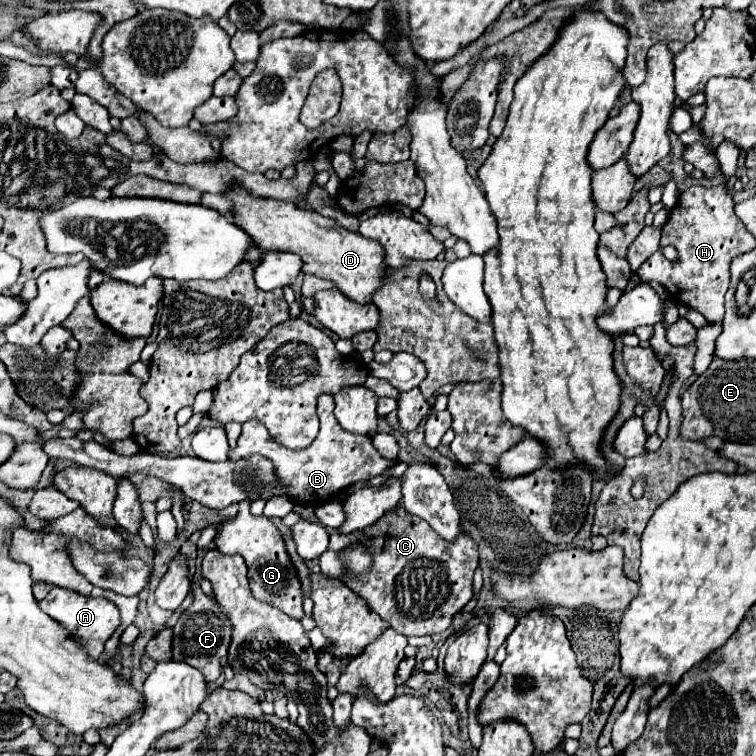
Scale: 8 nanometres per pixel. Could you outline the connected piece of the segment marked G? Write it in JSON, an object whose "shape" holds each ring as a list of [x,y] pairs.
{"shape":[[[248,499],[240,501],[238,506],[238,515],[218,527],[218,537],[214,539],[214,547],[226,555],[242,555],[244,557],[244,561],[248,565],[250,591],[258,601],[284,611],[288,617],[302,619],[304,617],[302,583],[300,583],[298,573],[290,561],[286,543],[284,543],[278,527],[266,515],[260,515],[260,517],[250,515]]]}

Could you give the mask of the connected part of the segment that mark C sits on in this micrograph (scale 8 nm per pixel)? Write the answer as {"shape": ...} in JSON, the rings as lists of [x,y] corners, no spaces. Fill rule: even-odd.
{"shape":[[[396,507],[388,511],[376,525],[368,527],[360,543],[368,543],[372,555],[376,555],[376,563],[368,575],[342,581],[352,585],[352,591],[356,591],[386,623],[390,623],[394,631],[400,631],[402,635],[442,633],[450,627],[452,617],[472,599],[472,575],[478,567],[478,549],[468,533],[456,539],[456,543],[444,543],[444,539],[440,539],[440,535],[436,535],[436,531],[432,531],[424,519],[408,515],[402,507]]]}

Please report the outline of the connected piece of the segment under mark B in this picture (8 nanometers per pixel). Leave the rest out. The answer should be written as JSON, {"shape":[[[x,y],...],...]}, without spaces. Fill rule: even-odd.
{"shape":[[[320,395],[318,397],[318,417],[320,417],[320,433],[314,439],[314,443],[302,451],[286,449],[284,445],[272,441],[268,429],[252,419],[242,425],[242,435],[238,439],[238,445],[234,451],[230,451],[230,459],[238,461],[248,455],[262,455],[274,463],[274,473],[278,481],[282,483],[282,489],[290,499],[302,505],[320,507],[326,501],[332,501],[342,489],[362,481],[372,479],[380,475],[390,461],[380,457],[380,453],[374,449],[368,435],[354,435],[340,427],[340,423],[334,417],[334,397],[332,395]]]}

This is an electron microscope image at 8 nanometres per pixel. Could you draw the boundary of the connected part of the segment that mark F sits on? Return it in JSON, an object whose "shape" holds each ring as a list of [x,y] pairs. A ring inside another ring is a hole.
{"shape":[[[200,587],[194,589],[194,603],[180,615],[178,623],[174,625],[174,639],[172,639],[172,659],[184,661],[204,673],[208,683],[216,681],[222,675],[222,659],[228,653],[232,637],[232,623],[222,613],[218,601],[214,597],[208,597],[200,591]]]}

